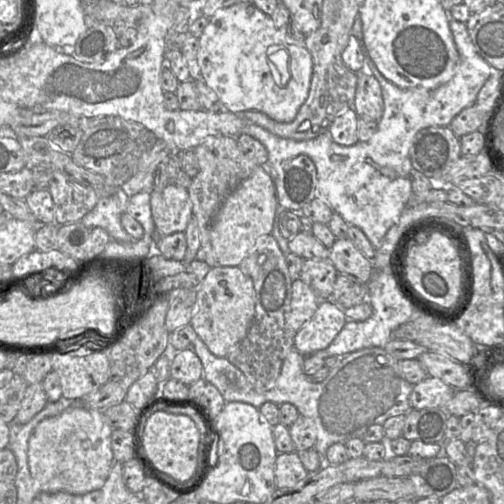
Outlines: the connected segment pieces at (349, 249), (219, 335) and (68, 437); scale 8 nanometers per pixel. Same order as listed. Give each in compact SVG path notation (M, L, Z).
M348 239L334 242L329 248L328 260L339 274L353 276L362 283L368 283L374 274L373 262Z
M214 266L209 269L199 289L189 325L212 354L226 358L244 339L253 321L255 293L252 280L238 267Z
M71 406L57 416L48 417L40 421L32 432L27 449L27 459L22 462L21 456L17 460L18 472L13 482L16 489L27 489L27 483L40 483L40 489L47 493L64 492L72 495L83 495L103 487L114 464L111 447L111 433L113 428L106 421L102 411L87 409L82 406Z

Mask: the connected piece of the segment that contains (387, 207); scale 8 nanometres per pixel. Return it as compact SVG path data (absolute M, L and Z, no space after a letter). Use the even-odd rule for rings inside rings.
M450 19L450 29L454 38L454 42L455 45L457 47L458 53L459 53L459 64L458 67L456 69L456 73L454 74L454 76L452 77L452 79L450 81L448 81L447 83L433 89L433 90L426 90L426 89L418 89L418 90L405 90L403 88L400 88L398 86L396 86L395 84L393 84L392 82L390 82L389 80L387 80L380 72L379 70L376 68L376 66L374 65L374 63L371 61L371 59L369 57L364 57L364 65L362 67L362 69L360 71L357 71L357 73L364 73L367 75L373 75L380 83L381 86L381 90L382 90L382 97L383 97L383 102L384 102L384 110L383 110L383 114L382 117L380 118L380 120L378 121L378 128L377 131L374 133L374 135L365 142L357 142L354 145L351 146L342 146L338 143L336 143L331 135L328 132L325 132L315 138L311 138L311 139L305 139L305 140L297 140L297 139L290 139L290 138L284 138L284 137L280 137L272 132L270 132L269 130L256 125L254 123L246 123L246 125L244 126L244 128L242 129L241 133L245 133L248 134L256 139L258 139L267 149L268 151L268 163L266 166L268 169L272 168L272 170L278 170L280 165L282 164L283 161L293 158L295 156L298 155L306 155L308 156L313 163L315 164L316 170L317 170L317 179L318 179L318 197L322 199L323 201L325 201L334 211L335 214L338 214L339 216L341 216L349 225L353 225L357 228L359 228L365 235L366 237L369 239L369 241L372 243L372 245L374 246L374 248L377 250L379 249L384 241L385 236L387 235L388 231L397 223L400 215L402 214L402 212L404 211L404 209L407 207L407 205L409 204L410 200L411 200L411 196L412 196L412 179L411 179L411 171L412 171L412 165L411 165L411 161L410 161L410 157L409 157L409 152L410 152L410 148L411 145L415 139L416 134L424 129L424 128L428 128L428 127L432 127L432 126L449 126L449 124L451 123L451 121L454 119L454 117L456 115L458 115L463 109L470 107L472 105L475 104L477 95L479 93L479 91L481 90L481 88L483 87L483 85L485 84L485 82L487 81L487 79L491 76L491 74L495 71L495 69L493 67L491 67L475 50L468 31L467 31L467 27L466 24L464 22L460 22L460 21L456 21L456 20L452 20Z

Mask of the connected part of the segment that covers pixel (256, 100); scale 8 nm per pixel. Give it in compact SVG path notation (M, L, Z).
M252 1L237 2L231 6L218 9L211 17L209 17L209 22L198 39L198 62L200 65L201 77L205 83L217 94L226 110L231 112L256 110L279 122L291 122L294 120L299 108L308 97L313 74L313 59L311 53L304 44L304 39L295 39L280 31L274 24L271 16L265 14L263 11L257 8Z

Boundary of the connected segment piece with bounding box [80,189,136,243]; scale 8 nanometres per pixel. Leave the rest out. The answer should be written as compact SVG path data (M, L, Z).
M122 189L112 195L101 195L95 207L80 222L88 229L104 229L111 239L120 242L136 241L121 224L121 216L126 212L128 196Z

